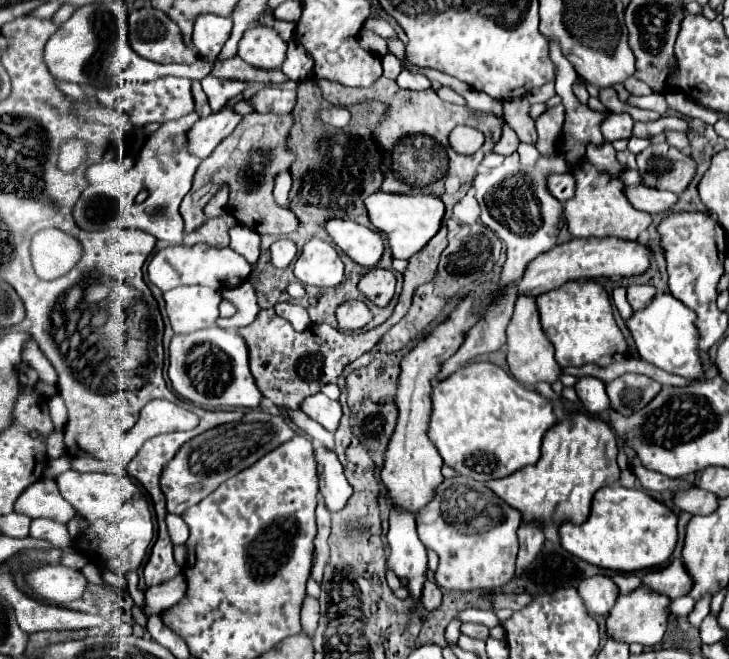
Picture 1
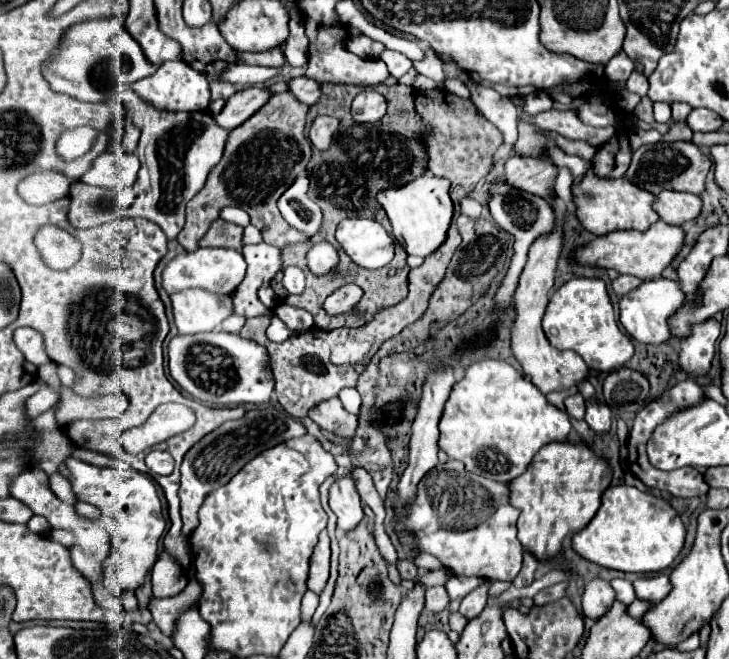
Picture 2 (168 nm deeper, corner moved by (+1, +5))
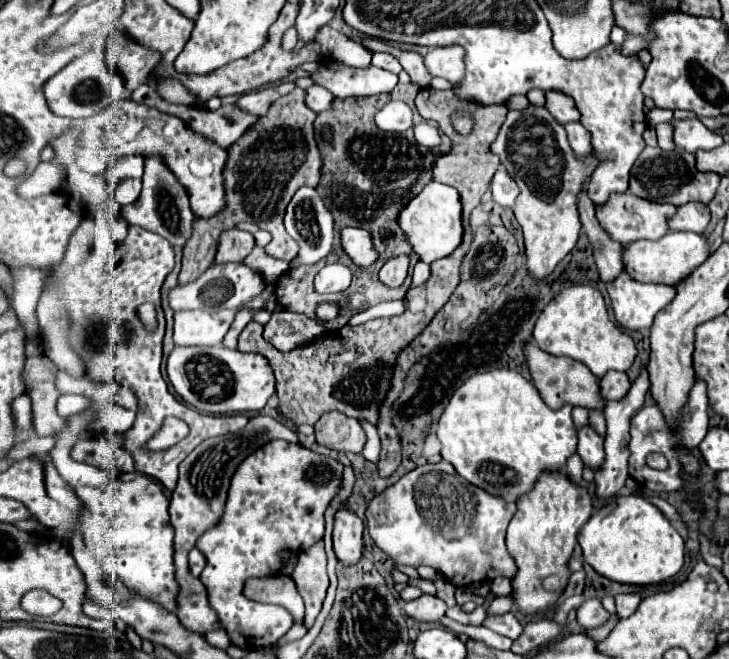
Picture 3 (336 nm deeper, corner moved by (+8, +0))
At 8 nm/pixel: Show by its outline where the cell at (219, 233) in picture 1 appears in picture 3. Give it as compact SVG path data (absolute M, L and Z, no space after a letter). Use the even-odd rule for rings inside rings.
M226 230L222 234L222 242L218 246L216 262L218 264L228 264L228 262L244 262L244 258L252 252L254 248L254 236L250 232L242 230Z

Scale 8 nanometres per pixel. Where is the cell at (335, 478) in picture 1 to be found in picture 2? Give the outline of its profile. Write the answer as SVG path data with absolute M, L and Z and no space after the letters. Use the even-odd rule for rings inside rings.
M337 477L329 489L329 507L337 515L337 529L349 531L363 517L363 509L359 503L359 493L355 489L353 479Z

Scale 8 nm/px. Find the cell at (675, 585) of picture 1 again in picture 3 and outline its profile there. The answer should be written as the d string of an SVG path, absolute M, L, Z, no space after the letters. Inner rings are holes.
M618 594L614 600L616 600L616 614L620 618L628 618L630 614L634 614L634 610L640 604L640 596L636 594Z

